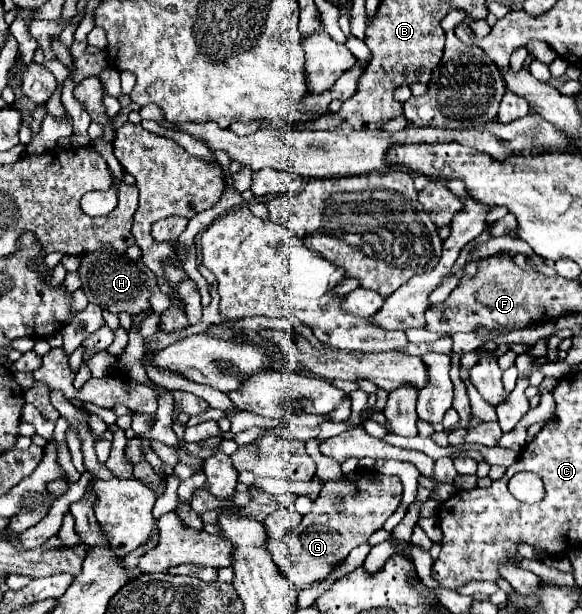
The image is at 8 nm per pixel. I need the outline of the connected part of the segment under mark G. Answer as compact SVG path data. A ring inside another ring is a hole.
M358 470L344 476L340 482L324 482L314 508L302 518L298 528L282 540L266 538L266 550L270 552L278 570L296 586L306 588L312 582L326 578L352 548L366 542L384 522L394 514L402 498L402 482L398 476L384 476L376 470ZM336 504L344 506L344 512L336 512Z

